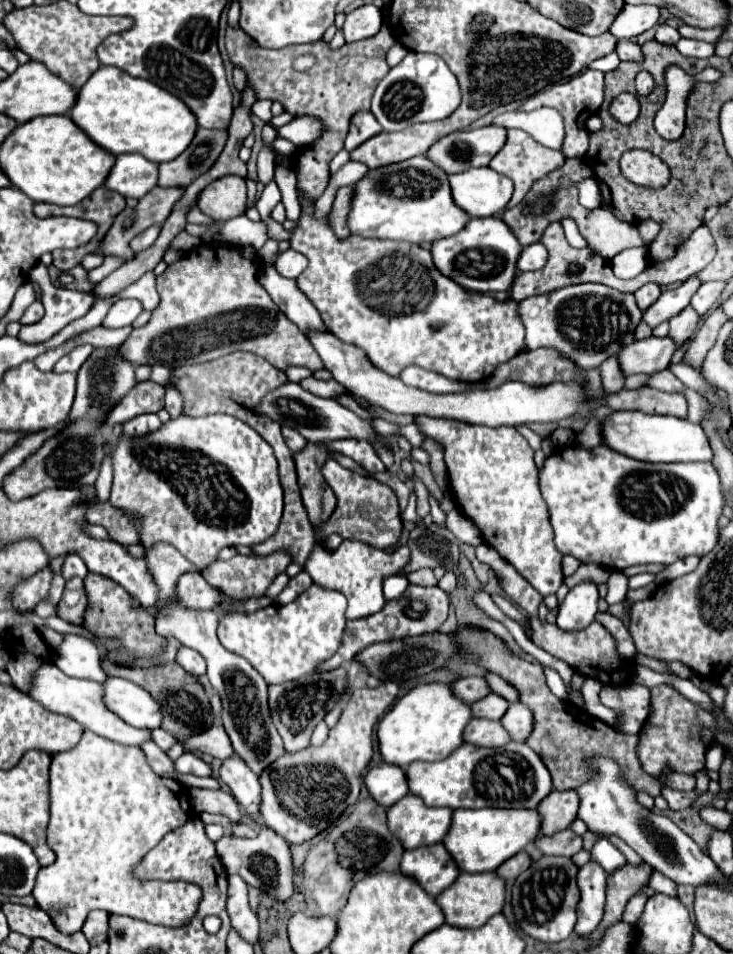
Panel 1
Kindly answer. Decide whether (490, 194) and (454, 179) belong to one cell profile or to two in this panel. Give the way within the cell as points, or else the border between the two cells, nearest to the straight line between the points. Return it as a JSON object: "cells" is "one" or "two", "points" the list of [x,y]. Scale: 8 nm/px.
{"cells":"one","points":[[472,191]]}

